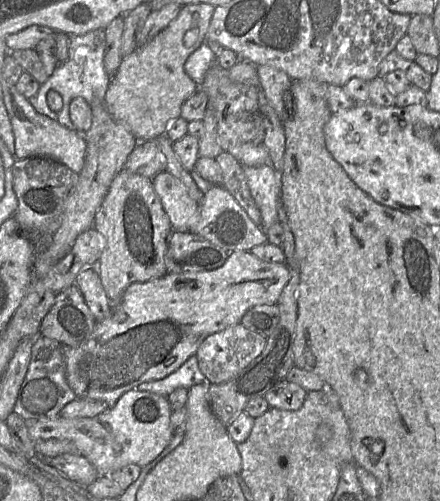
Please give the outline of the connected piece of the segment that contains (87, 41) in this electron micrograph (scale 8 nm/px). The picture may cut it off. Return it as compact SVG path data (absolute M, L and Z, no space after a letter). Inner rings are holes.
M104 29L95 30L84 35L69 36L69 57L67 61L60 63L48 79L40 85L37 93L28 99L35 110L57 120L62 126L75 130L69 116L69 103L72 99L82 97L90 107L104 104L111 79L103 62L105 45ZM50 90L55 90L61 95L62 108L58 112L53 112L47 104L46 96Z

